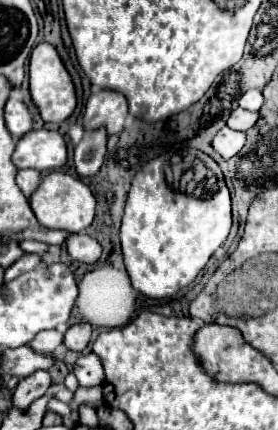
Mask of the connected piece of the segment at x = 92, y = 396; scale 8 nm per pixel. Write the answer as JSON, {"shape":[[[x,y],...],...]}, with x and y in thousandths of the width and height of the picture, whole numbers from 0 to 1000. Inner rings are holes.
{"shape":[[[284,898],[273,912],[266,914],[270,926],[288,926],[288,942],[295,937],[324,937],[342,953],[353,953],[371,944],[367,940],[367,900],[306,902]]]}

